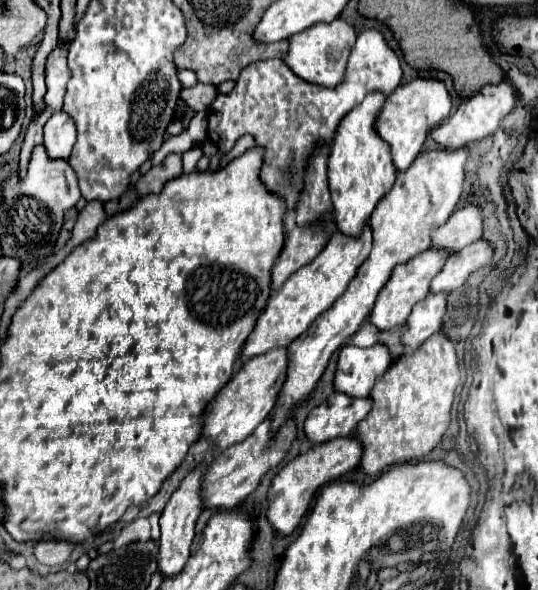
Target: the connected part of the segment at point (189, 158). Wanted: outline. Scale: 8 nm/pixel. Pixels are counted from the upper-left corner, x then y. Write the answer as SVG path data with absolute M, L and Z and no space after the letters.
M192 148L192 150L188 150L188 152L182 156L184 172L194 172L194 170L196 170L196 164L198 164L200 158L202 158L202 150L200 150L200 148Z

